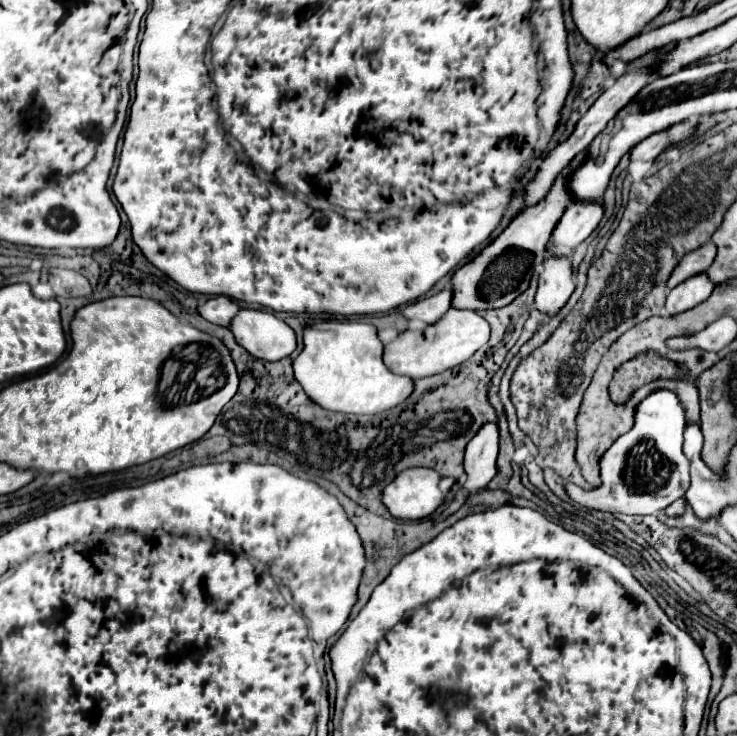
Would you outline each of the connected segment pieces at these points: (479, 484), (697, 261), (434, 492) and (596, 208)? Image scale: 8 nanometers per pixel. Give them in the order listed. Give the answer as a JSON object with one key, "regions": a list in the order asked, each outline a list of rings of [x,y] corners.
{"regions":[[[[484,423],[476,437],[470,439],[466,447],[466,459],[464,469],[468,473],[468,481],[464,485],[466,491],[476,493],[480,489],[486,489],[486,485],[496,475],[496,457],[498,457],[498,423]]],[[[706,243],[700,249],[686,253],[684,259],[674,269],[674,273],[672,273],[670,281],[668,281],[668,287],[674,289],[684,279],[690,279],[692,275],[698,275],[698,273],[706,273],[708,267],[712,265],[714,257],[716,257],[716,245],[714,243]]],[[[410,467],[384,487],[382,503],[394,519],[424,519],[444,501],[444,493],[440,491],[438,481],[440,475],[436,475],[436,471],[428,467]]],[[[572,203],[552,231],[548,253],[554,257],[570,257],[574,247],[598,227],[602,215],[604,207],[600,203]]]]}

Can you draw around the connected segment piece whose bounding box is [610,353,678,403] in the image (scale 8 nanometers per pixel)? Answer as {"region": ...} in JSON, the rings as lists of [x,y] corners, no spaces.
{"region":[[[656,353],[638,355],[636,359],[624,363],[624,367],[620,367],[614,373],[614,379],[610,383],[612,401],[622,403],[644,383],[662,379],[662,377],[676,377],[676,373],[678,373],[678,367],[668,359],[660,359]]]}

